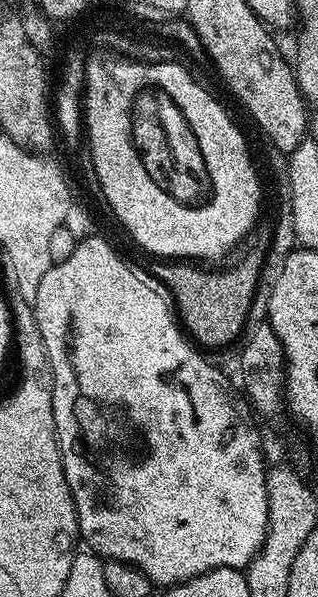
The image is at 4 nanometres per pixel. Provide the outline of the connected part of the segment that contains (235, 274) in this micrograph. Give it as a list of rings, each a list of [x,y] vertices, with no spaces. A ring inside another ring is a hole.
[[[254,227],[253,231],[245,235],[232,253],[226,268],[213,266],[210,272],[204,272],[201,269],[204,267],[193,262],[157,262],[153,268],[157,275],[156,283],[171,297],[182,329],[202,349],[227,347],[237,335],[240,337],[246,331],[250,323],[257,283],[265,260],[269,257],[271,232],[268,227],[261,227]]]

